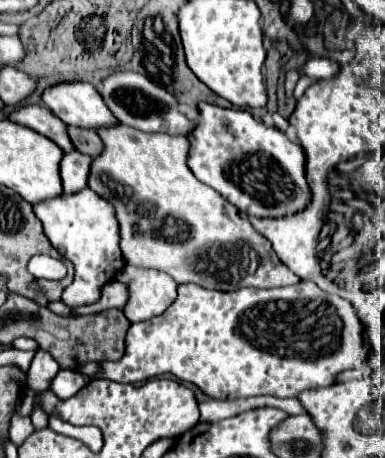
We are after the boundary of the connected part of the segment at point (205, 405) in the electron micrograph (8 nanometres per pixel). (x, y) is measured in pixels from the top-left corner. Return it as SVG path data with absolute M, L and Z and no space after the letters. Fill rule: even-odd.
M188 383L186 386L195 393L198 400L200 422L216 423L238 415L241 411L257 409L257 407L277 407L289 415L295 415L295 397L281 399L273 395L259 395L259 397L247 397L247 399L235 399L235 401L219 401L205 395L193 384Z

